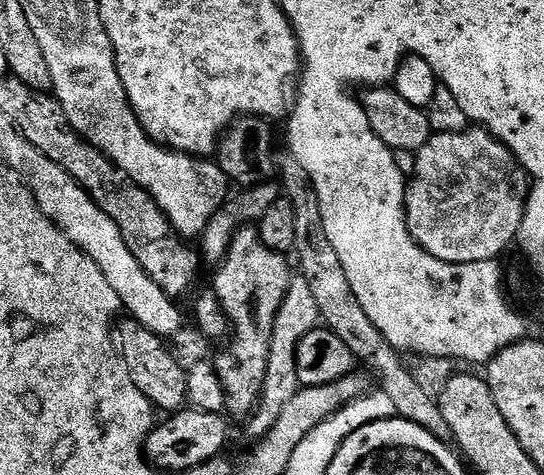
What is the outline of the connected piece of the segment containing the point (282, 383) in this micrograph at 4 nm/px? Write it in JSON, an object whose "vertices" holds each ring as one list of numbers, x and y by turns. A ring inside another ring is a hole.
{"vertices":[[296,275,281,302,277,322,273,322,273,334,269,346,269,370,265,376,265,386,259,399,259,407,246,421,247,436,251,442,262,440,265,434,273,430,273,426,277,426,277,420,281,418,285,406,289,406,289,402,293,402,293,398,299,392,301,385,297,372,297,348,301,338,305,338,313,329,320,327,320,324,319,306,313,294,313,286,304,275]]}

